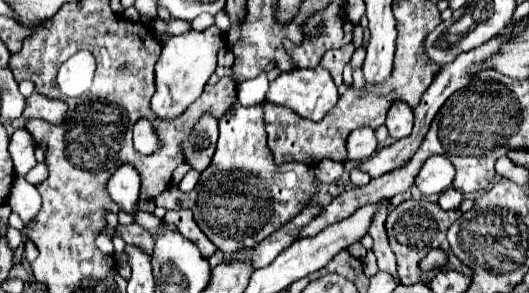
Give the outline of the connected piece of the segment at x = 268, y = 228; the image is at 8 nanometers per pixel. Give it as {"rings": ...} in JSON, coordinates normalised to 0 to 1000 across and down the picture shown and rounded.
{"rings":[[[444,355],[440,389],[425,389],[414,410],[414,485],[395,573],[380,594],[372,635],[361,655],[342,655],[323,635],[316,655],[293,676],[297,703],[316,717],[357,710],[384,799],[422,867],[440,867],[456,846],[474,846],[527,785],[539,758],[565,730],[580,703],[580,676],[595,655],[592,573],[565,553],[520,560],[505,498],[505,457],[497,430],[493,362],[459,369]]]}

